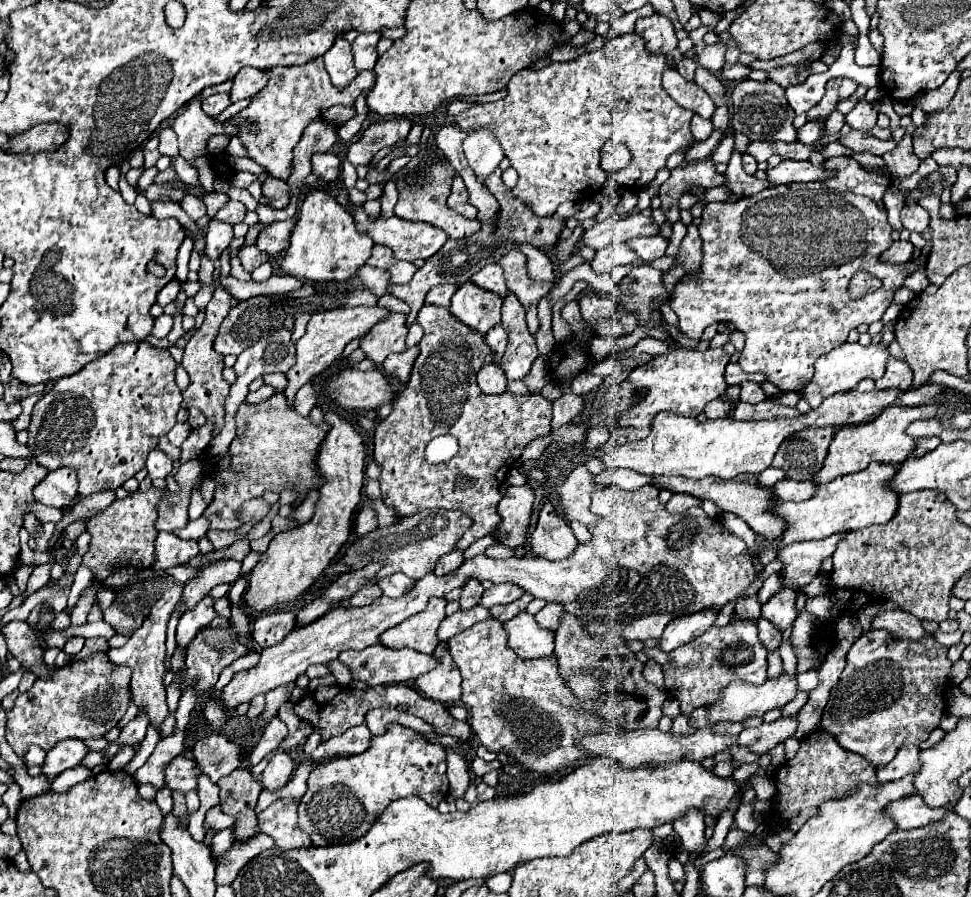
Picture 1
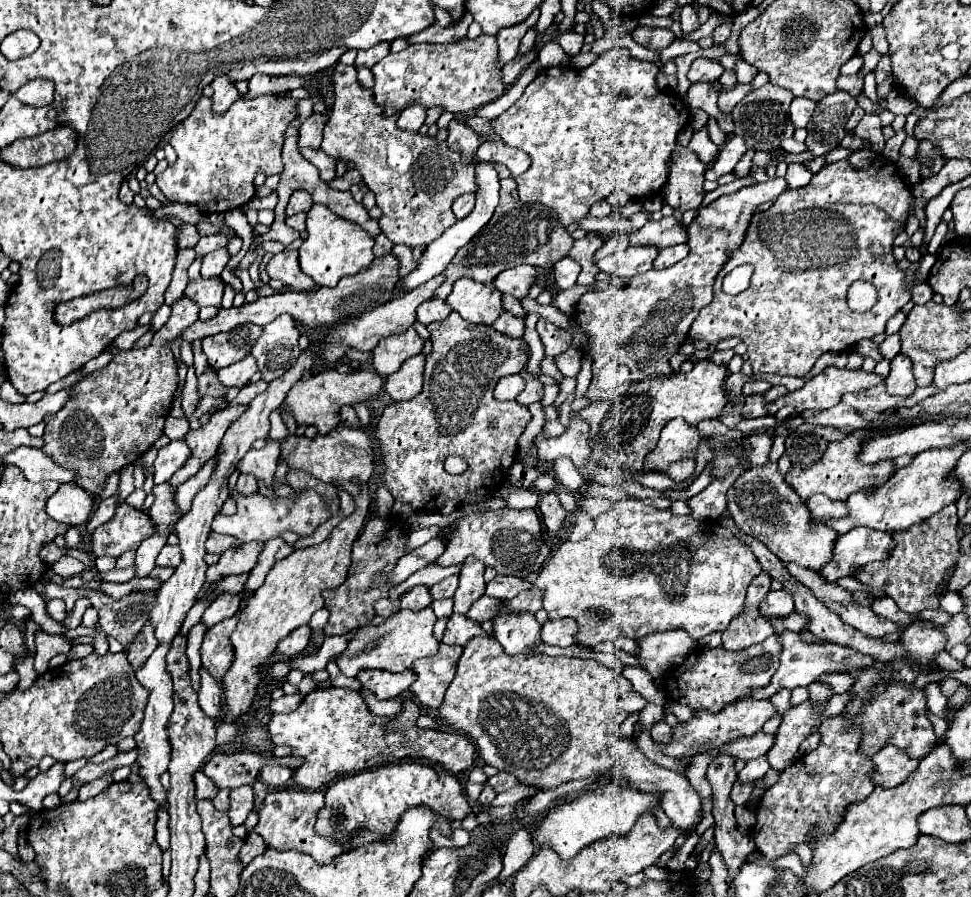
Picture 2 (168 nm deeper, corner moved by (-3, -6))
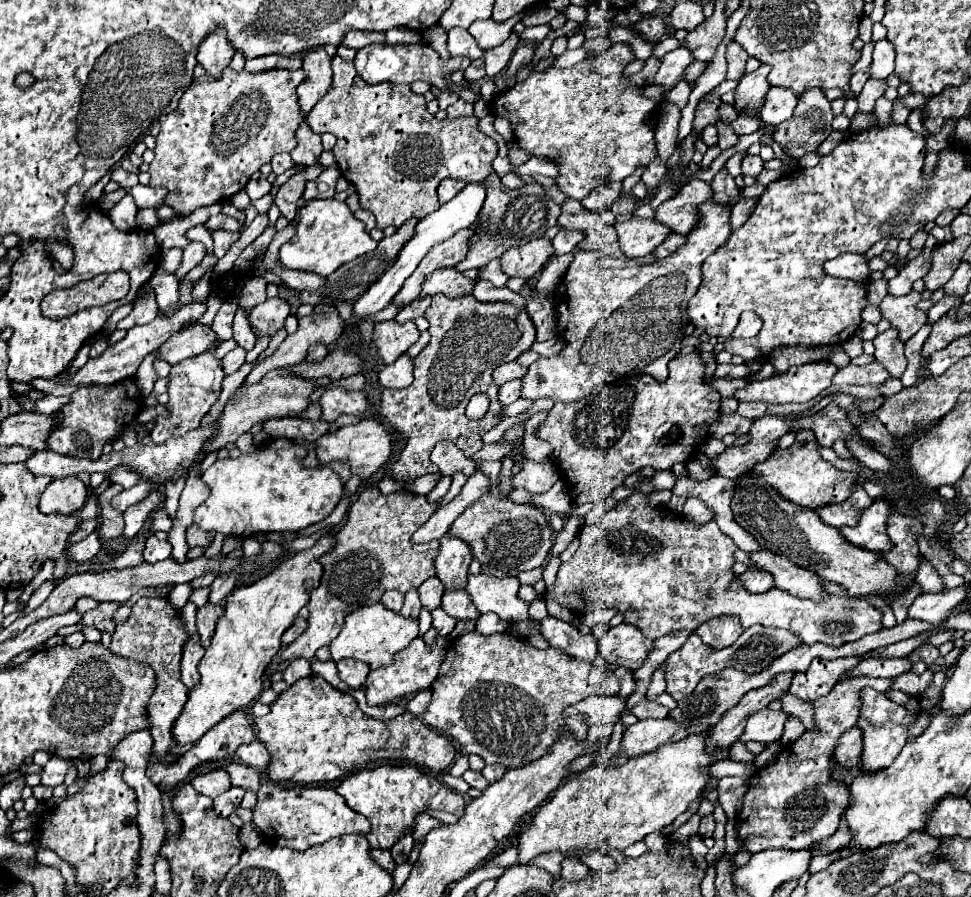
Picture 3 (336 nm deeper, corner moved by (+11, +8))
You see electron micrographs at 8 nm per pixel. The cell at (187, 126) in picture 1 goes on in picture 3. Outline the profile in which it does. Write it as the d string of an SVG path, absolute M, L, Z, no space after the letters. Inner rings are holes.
M226 68L218 80L214 80L214 78L208 76L208 74L196 78L196 80L190 84L190 88L182 94L178 108L176 108L174 112L170 112L170 114L162 120L162 130L160 130L160 134L156 136L156 148L154 148L154 154L156 154L156 156L154 156L154 160L152 160L148 172L150 172L150 186L160 186L160 188L166 188L166 190L168 190L168 196L166 196L164 204L170 206L170 208L174 208L176 214L186 216L186 214L194 212L194 210L200 208L200 206L210 206L210 204L214 204L214 202L222 202L222 200L234 196L236 192L240 192L240 190L244 188L244 184L248 182L248 178L250 178L254 172L258 172L258 168L260 168L262 164L270 162L270 158L272 158L274 154L278 154L278 152L290 152L290 150L296 146L294 132L296 132L296 128L300 126L300 122L304 120L304 116L300 114L300 108L298 108L298 104L296 104L296 100L298 100L298 98L296 98L296 86L298 86L304 78L306 78L306 74L304 74L302 70L294 70L294 72L290 72L290 70L266 70L266 72L256 72L256 74L254 74L254 72L246 72L246 70L242 70L242 72L232 72L230 68Z

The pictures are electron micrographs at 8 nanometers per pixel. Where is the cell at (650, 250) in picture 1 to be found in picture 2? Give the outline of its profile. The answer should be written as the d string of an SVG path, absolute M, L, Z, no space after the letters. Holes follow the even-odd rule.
M678 244L678 246L668 246L668 248L662 248L658 258L654 260L654 268L662 270L662 268L668 268L668 266L674 266L676 262L680 262L682 258L686 258L690 252L690 248L686 244Z

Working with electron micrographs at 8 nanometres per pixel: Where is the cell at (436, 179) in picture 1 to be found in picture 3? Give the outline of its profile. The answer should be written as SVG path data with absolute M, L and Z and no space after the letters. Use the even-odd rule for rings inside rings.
M334 56L332 58L332 72L334 72L334 76L332 76L332 86L330 86L330 90L326 92L326 96L324 98L320 98L318 100L318 104L310 110L310 114L306 116L306 124L312 128L312 132L316 132L316 134L322 134L322 132L332 132L334 136L336 136L336 146L332 148L332 152L334 152L334 156L336 156L336 162L338 162L338 166L340 166L340 172L342 172L342 176L348 180L348 182L352 182L354 186L356 186L356 192L358 192L358 196L360 196L360 208L362 210L370 210L374 216L376 216L376 228L386 228L386 226L394 226L394 228L398 228L398 226L402 226L404 222L408 222L408 220L412 220L412 218L416 218L416 220L422 220L426 214L430 214L430 212L434 212L438 206L440 206L440 202L438 202L438 196L436 196L436 188L438 188L438 184L444 180L444 178L458 178L458 180L464 180L464 182L482 182L490 172L492 172L492 160L496 158L496 154L498 154L498 146L496 146L496 142L490 138L490 136L486 136L486 134L482 134L480 130L478 130L478 118L476 116L468 116L468 118L456 118L456 120L438 120L438 118L434 118L428 110L426 110L426 98L424 96L420 96L420 94L414 94L412 92L412 88L408 86L408 84L366 84L360 76L358 76L358 72L356 72L356 68L354 68L354 62L346 62L346 60L342 60L340 56Z

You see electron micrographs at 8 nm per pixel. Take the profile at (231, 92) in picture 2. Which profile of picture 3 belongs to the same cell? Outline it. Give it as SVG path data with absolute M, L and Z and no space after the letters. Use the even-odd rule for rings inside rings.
M216 30L200 44L196 58L198 58L198 64L206 70L206 74L220 78L224 68L228 68L232 56L234 56L234 48L226 40L224 30Z

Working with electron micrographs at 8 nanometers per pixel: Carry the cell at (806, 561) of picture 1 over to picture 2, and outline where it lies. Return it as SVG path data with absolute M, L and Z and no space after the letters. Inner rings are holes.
M858 526L838 538L838 546L834 546L834 562L822 570L822 576L836 582L842 576L850 576L854 566L866 566L868 562L888 558L890 550L894 550L892 534Z

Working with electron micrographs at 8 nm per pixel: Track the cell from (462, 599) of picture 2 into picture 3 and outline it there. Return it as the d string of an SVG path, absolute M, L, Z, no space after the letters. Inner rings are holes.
M442 536L440 538L440 552L436 556L436 576L444 584L446 592L464 590L468 582L468 566L472 562L472 552L468 544L458 538Z

